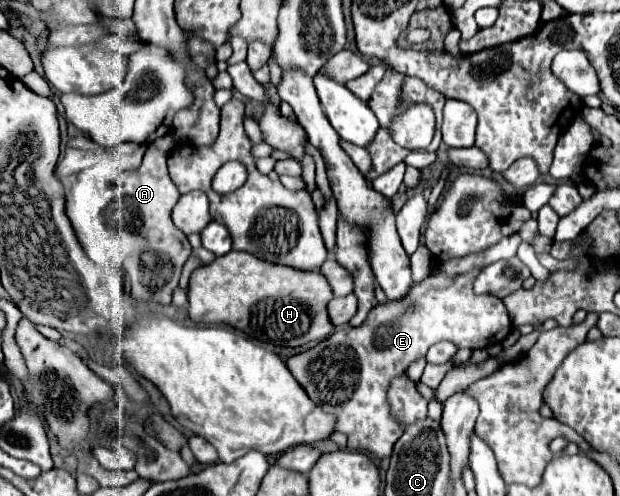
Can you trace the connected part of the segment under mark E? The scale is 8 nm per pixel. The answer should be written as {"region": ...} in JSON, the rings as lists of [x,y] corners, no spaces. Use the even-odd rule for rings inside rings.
{"region":[[[436,264],[432,274],[422,284],[412,286],[404,300],[384,306],[376,304],[360,328],[340,328],[328,340],[286,360],[288,370],[306,394],[324,412],[336,416],[336,430],[348,436],[350,450],[368,450],[378,458],[392,454],[392,446],[402,436],[404,426],[390,416],[386,400],[388,384],[414,360],[426,356],[432,344],[446,340],[458,348],[478,350],[500,344],[512,332],[504,302],[496,296],[476,296],[472,292],[472,282],[478,272],[446,278]],[[346,346],[352,350],[346,350]]]}

